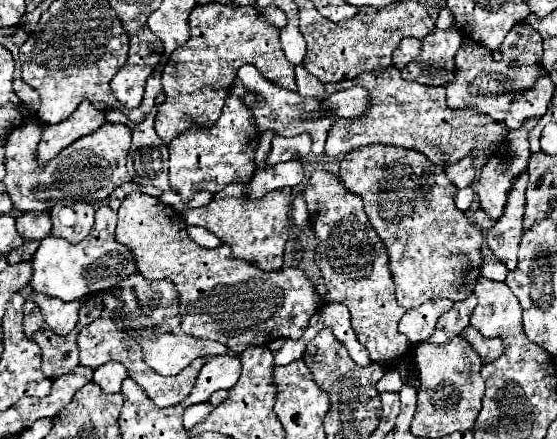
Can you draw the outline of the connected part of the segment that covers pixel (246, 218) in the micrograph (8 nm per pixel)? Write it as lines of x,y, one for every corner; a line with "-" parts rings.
227,185
215,199
201,209
187,209
181,213
187,225
205,227
215,233
223,243
231,247
231,255
255,263
263,271
281,269
283,249
289,235
289,205
293,201
293,189
277,189
267,193
261,201
249,201
245,197
245,185

